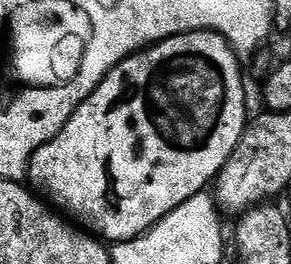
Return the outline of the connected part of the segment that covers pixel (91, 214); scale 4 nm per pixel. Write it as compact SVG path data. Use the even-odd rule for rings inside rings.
M188 30L184 34L162 40L155 46L149 46L138 54L131 54L130 57L123 58L96 85L94 93L73 112L67 124L49 142L42 144L42 148L38 148L38 152L34 152L28 165L27 181L41 195L46 196L47 201L53 207L59 208L69 219L75 220L77 223L85 222L85 224L80 224L87 227L93 235L103 239L105 243L129 242L138 235L145 234L150 227L158 225L167 214L174 212L174 208L186 204L186 200L190 200L195 194L207 191L210 183L220 173L226 160L230 160L234 148L240 142L250 113L248 114L248 106L244 103L246 101L244 92L246 78L245 75L240 75L239 61L241 62L241 59L230 43L213 30Z

